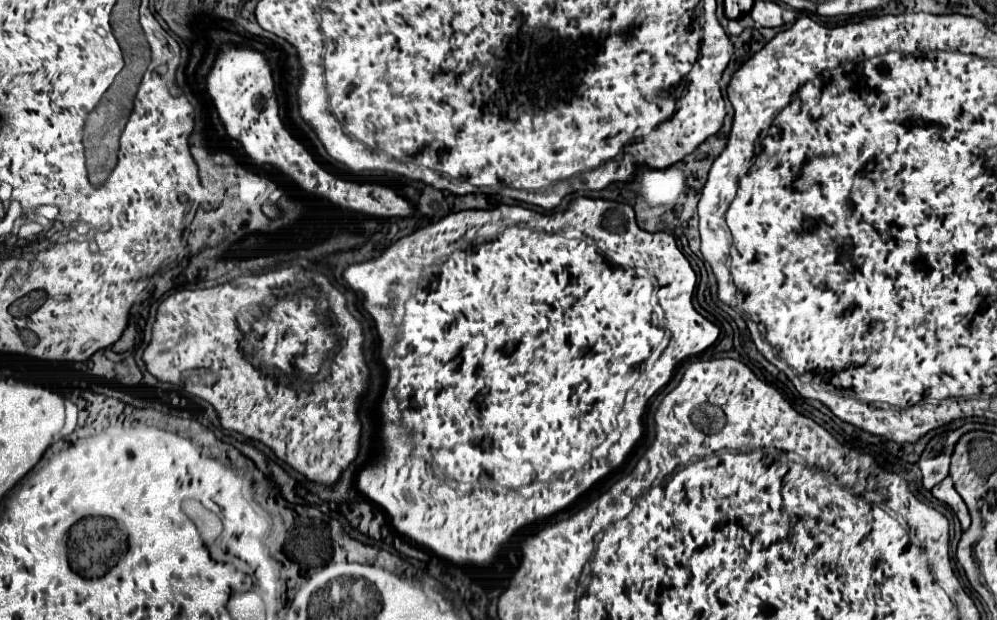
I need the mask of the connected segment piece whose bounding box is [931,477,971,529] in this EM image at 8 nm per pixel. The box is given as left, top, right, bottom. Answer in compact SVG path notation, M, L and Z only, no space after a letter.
M947 477L943 483L939 483L937 487L933 487L931 493L933 493L939 501L945 501L945 503L957 513L963 529L969 529L969 525L971 525L971 515L969 515L969 511L967 511L967 505L963 503L961 495L955 491L955 487L953 487L953 483L951 483L951 477Z

